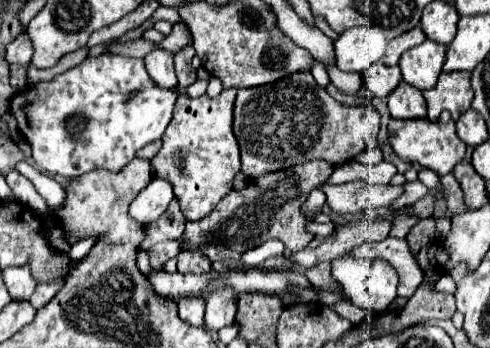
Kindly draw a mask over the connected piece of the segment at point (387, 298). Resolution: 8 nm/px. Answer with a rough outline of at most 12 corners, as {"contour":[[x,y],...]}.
{"contour":[[383,260],[333,262],[333,276],[363,310],[397,298],[397,272]]}

